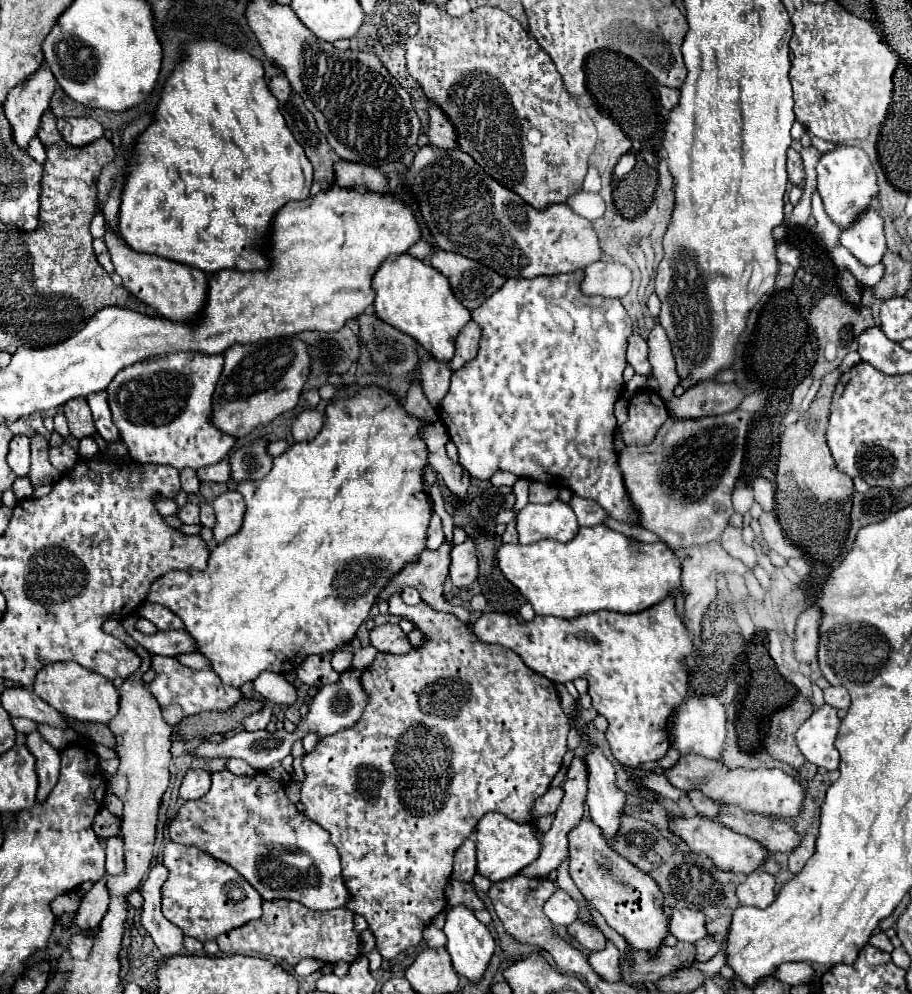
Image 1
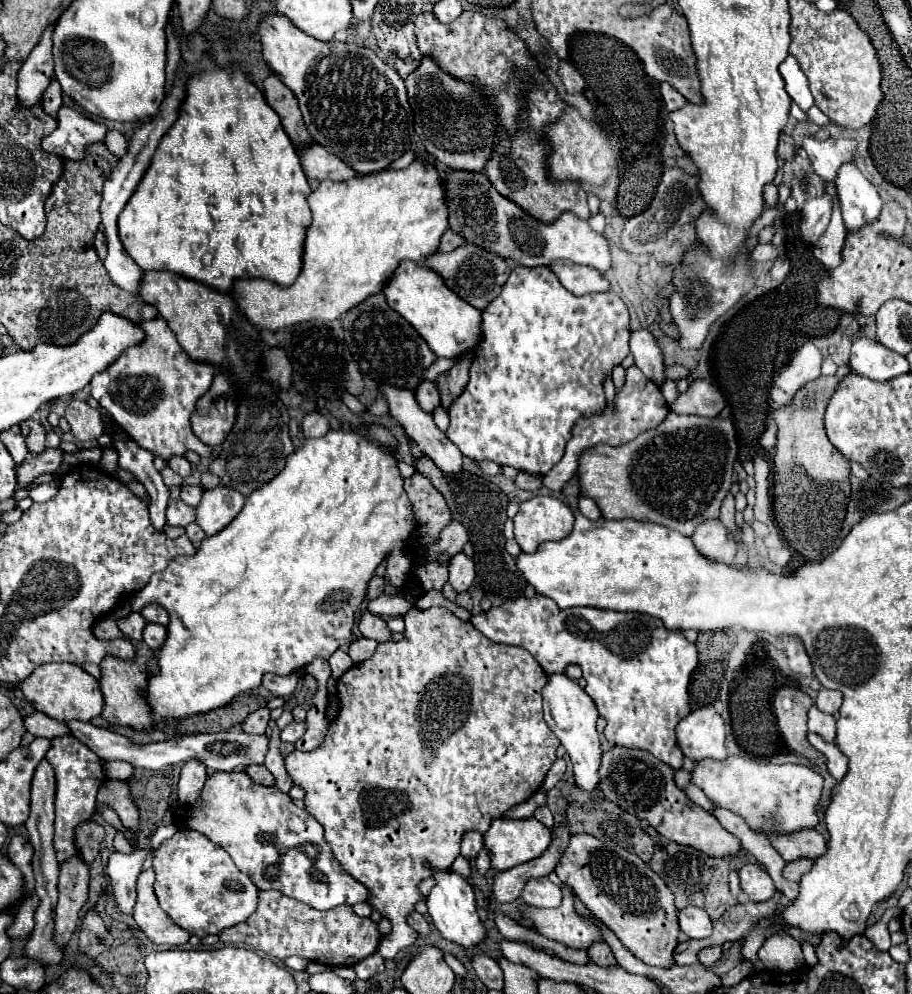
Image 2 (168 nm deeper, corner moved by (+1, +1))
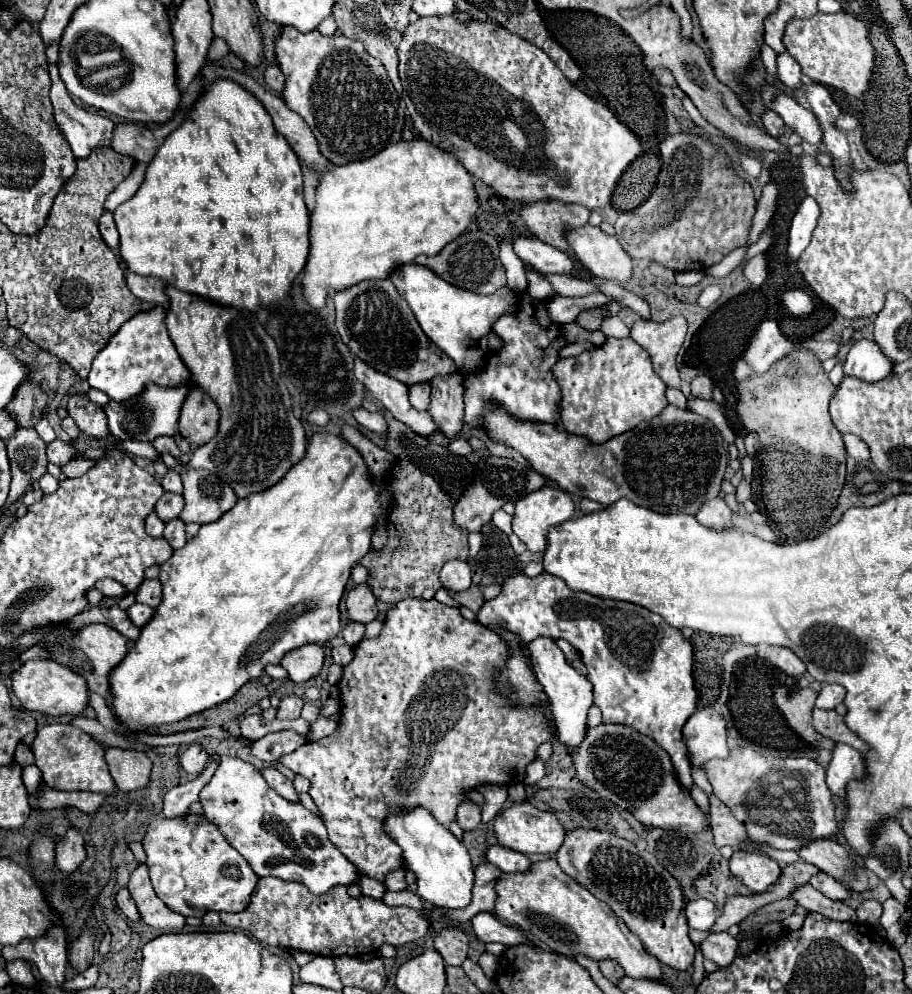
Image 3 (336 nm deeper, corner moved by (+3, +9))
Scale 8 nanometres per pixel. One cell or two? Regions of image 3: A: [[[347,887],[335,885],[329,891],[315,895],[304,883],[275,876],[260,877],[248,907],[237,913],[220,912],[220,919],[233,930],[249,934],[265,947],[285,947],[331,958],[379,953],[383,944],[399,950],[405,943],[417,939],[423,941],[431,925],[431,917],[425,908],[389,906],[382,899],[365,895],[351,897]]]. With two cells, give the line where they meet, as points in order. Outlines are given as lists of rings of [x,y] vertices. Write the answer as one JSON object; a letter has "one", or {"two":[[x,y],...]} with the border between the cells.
{"A":"one"}

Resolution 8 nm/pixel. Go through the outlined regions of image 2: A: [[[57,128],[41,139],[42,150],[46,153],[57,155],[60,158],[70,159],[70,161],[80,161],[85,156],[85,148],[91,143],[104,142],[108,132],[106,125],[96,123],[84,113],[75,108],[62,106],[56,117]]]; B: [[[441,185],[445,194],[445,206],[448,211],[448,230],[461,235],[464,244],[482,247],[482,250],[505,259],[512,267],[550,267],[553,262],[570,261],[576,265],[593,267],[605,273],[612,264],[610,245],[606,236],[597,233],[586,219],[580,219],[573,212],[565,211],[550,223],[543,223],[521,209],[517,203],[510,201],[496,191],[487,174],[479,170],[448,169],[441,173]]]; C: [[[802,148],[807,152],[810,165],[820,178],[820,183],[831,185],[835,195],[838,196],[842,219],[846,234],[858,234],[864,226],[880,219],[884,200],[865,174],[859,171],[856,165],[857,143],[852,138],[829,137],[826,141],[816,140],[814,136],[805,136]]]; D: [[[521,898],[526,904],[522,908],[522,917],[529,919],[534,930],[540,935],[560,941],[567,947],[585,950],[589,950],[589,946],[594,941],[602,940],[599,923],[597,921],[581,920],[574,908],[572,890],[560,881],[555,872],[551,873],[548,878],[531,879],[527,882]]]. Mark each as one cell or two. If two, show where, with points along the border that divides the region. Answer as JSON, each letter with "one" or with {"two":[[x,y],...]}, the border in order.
{"A":"one","B":"one","C":{"two":[[855,162],[846,162],[839,168],[834,189]]},"D":{"two":[[547,878],[561,888],[562,900],[560,904],[554,908],[525,905]]}}

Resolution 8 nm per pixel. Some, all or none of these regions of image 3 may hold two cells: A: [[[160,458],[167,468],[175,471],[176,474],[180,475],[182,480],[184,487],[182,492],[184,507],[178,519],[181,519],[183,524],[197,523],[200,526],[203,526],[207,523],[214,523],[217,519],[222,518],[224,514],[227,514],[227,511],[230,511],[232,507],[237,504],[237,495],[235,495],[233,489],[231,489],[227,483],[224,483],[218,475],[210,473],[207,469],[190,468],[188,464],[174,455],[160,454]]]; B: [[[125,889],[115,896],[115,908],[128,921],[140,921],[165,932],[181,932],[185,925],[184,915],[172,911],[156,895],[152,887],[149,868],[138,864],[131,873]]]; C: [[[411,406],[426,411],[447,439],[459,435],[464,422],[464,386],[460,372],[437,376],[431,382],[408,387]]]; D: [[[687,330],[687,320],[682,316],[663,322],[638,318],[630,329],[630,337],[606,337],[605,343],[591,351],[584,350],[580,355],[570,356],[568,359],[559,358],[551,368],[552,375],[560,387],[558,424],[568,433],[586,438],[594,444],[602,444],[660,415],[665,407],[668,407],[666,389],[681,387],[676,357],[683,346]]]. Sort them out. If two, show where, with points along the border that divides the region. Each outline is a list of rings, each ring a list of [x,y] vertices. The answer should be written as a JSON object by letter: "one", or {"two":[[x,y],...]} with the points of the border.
{"A":"one","B":{"two":[[126,887],[135,903],[141,919]]},"C":{"two":[[430,382],[429,403],[426,410]]},"D":{"two":[[629,337],[648,354],[652,369],[668,386]]}}

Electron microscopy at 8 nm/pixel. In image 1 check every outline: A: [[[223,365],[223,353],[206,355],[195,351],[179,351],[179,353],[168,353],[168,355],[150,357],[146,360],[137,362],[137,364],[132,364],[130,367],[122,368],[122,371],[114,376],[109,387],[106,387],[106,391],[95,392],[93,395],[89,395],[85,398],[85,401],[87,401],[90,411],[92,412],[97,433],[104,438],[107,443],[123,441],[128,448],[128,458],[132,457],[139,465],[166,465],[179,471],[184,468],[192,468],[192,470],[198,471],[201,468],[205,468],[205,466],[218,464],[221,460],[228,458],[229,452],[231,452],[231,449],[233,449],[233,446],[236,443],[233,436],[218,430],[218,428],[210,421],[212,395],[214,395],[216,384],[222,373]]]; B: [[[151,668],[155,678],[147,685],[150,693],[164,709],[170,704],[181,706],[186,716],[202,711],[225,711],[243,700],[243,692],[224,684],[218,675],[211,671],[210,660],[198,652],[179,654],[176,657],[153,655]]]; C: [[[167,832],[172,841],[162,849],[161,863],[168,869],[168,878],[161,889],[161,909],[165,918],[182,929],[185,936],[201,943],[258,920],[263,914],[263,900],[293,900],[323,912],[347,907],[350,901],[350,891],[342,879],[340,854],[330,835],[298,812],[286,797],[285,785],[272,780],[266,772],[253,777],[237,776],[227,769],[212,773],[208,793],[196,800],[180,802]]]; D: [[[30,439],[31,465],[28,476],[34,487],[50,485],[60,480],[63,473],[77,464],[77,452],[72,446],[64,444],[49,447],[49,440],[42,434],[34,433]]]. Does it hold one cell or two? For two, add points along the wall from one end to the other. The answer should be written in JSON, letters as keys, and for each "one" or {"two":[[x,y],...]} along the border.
{"A":{"two":[[105,391],[111,418],[117,427],[121,440]]},"B":{"two":[[174,657],[191,669],[210,670]]},"C":{"two":[[172,841],[191,844],[204,852],[208,852],[213,857],[225,861],[263,899]]},"D":{"two":[[49,447],[49,461],[62,473]]}}

